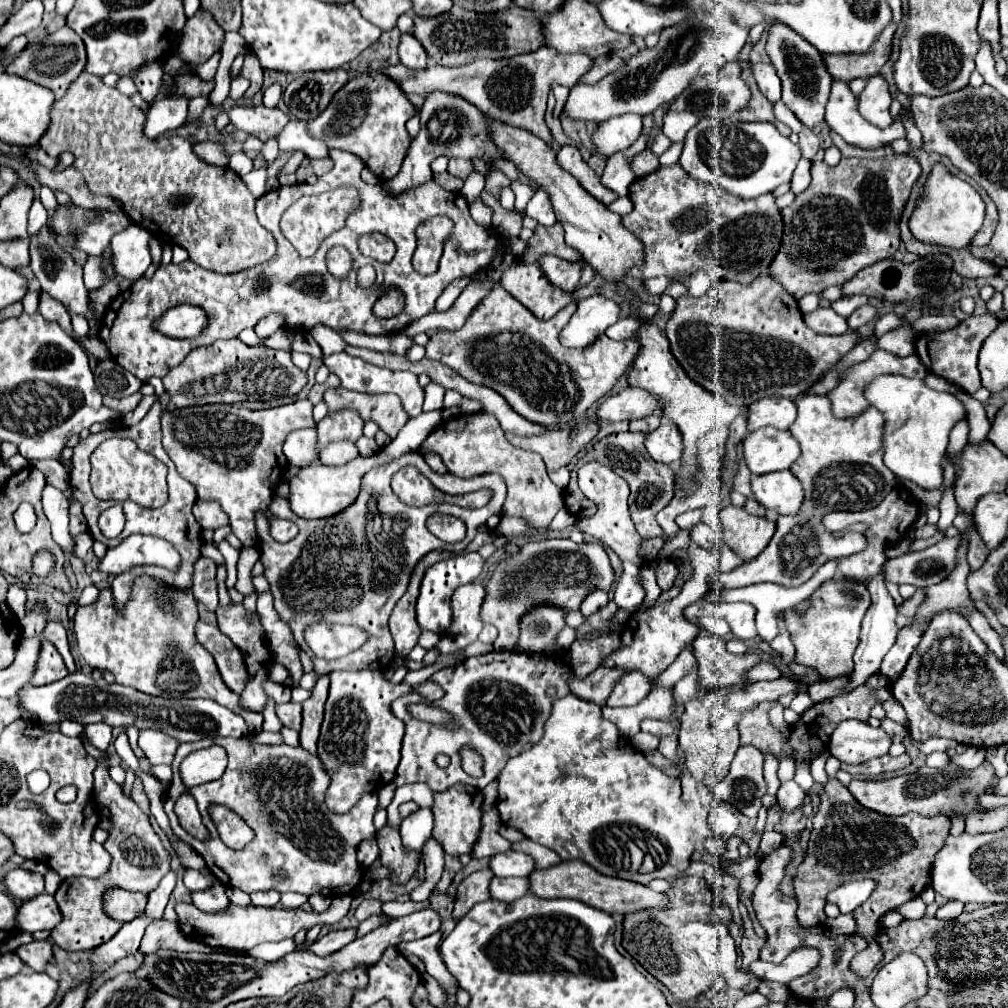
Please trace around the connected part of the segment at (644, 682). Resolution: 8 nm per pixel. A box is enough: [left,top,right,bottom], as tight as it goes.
[607,672,649,706]

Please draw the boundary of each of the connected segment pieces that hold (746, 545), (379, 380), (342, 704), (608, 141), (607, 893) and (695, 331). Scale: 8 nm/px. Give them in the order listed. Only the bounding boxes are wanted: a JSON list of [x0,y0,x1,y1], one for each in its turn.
[[721,506,775,562],[323,352,423,418],[319,670,411,814],[593,114,641,156],[529,860,669,914],[665,274,863,406]]

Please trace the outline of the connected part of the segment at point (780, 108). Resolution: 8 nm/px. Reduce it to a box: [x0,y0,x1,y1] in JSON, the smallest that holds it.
[775,100,803,132]

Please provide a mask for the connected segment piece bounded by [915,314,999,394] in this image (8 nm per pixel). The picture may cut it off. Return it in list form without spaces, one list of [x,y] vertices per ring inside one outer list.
[[[983,314],[983,316],[967,316],[963,322],[959,322],[957,328],[947,330],[947,332],[931,332],[931,334],[919,334],[923,338],[915,340],[915,354],[921,358],[921,362],[927,366],[927,370],[935,376],[941,376],[959,388],[963,392],[973,394],[975,390],[981,388],[981,378],[978,365],[978,355],[981,350],[983,340],[997,328],[999,318],[993,314]]]

